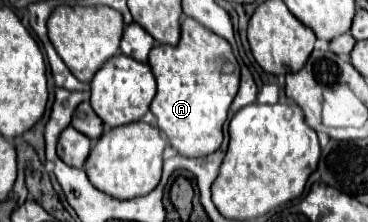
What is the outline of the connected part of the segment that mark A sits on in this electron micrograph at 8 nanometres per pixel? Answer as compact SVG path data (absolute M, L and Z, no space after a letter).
M186 17L178 45L154 45L148 63L158 81L158 91L150 105L158 121L156 127L184 157L214 153L222 143L222 125L240 81L240 69L230 43L202 27L196 19Z

